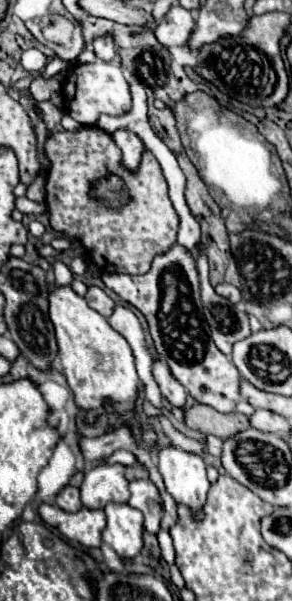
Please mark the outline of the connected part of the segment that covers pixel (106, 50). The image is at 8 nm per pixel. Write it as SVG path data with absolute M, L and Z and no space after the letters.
M110 35L94 39L94 53L100 61L112 61L116 57L116 45Z

